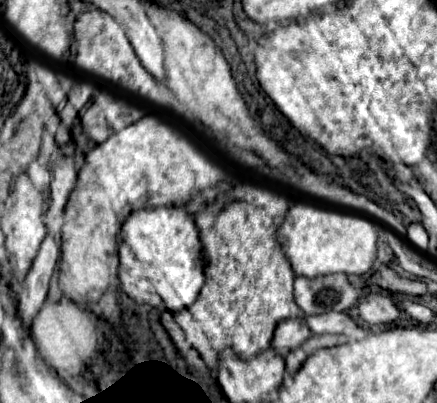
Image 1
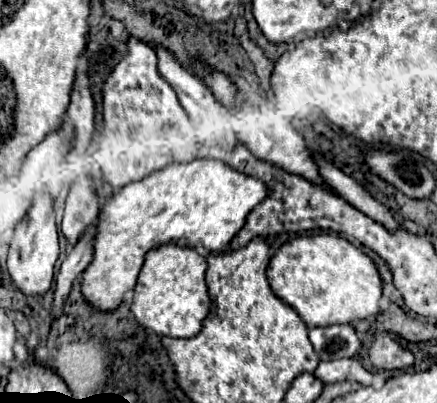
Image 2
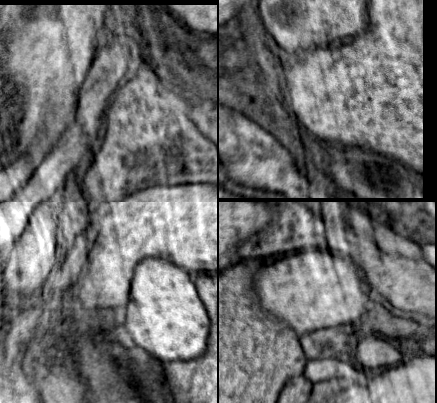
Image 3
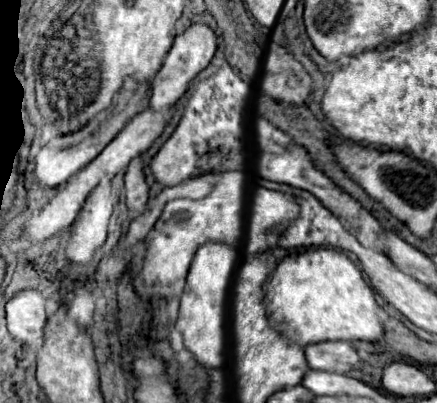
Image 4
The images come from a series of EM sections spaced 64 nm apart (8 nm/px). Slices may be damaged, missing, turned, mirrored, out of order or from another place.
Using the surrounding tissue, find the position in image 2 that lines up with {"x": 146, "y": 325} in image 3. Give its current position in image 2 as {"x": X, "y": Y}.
{"x": 148, "y": 304}

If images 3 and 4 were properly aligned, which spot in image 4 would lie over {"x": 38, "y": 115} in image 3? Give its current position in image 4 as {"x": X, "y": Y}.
{"x": 110, "y": 100}

